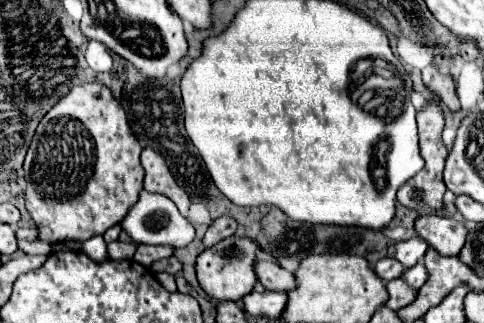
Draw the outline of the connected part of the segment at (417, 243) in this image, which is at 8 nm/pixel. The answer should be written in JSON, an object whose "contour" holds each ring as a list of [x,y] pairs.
{"contour":[[[410,238],[410,240],[404,240],[404,242],[396,242],[388,248],[388,256],[390,258],[396,258],[398,262],[402,262],[404,268],[412,268],[414,264],[418,264],[424,254],[426,254],[426,248],[428,244],[422,240],[422,238]]]}

